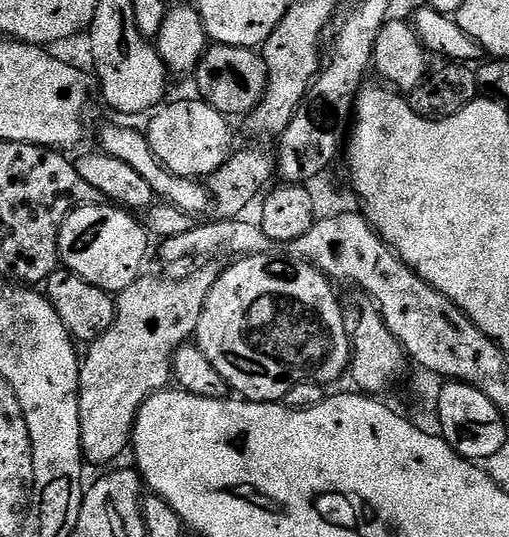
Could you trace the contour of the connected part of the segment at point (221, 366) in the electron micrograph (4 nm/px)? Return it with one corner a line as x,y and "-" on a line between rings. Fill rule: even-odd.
276,253
246,255
237,258
233,267
221,270
204,302
194,336
196,346
206,353
210,365
222,373
229,388
252,403
279,403
297,381
331,385
349,370
352,361
350,323
344,320
333,280
310,263
287,258
279,259

